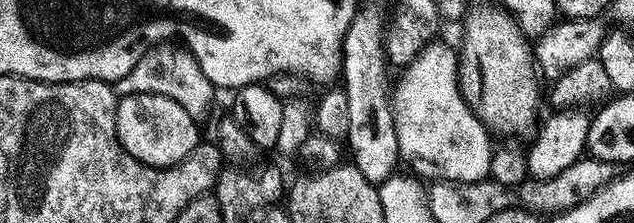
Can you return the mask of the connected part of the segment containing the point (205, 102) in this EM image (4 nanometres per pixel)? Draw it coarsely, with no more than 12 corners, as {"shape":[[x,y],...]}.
{"shape":[[159,42],[114,81],[173,98],[203,122],[216,89],[190,48]]}

